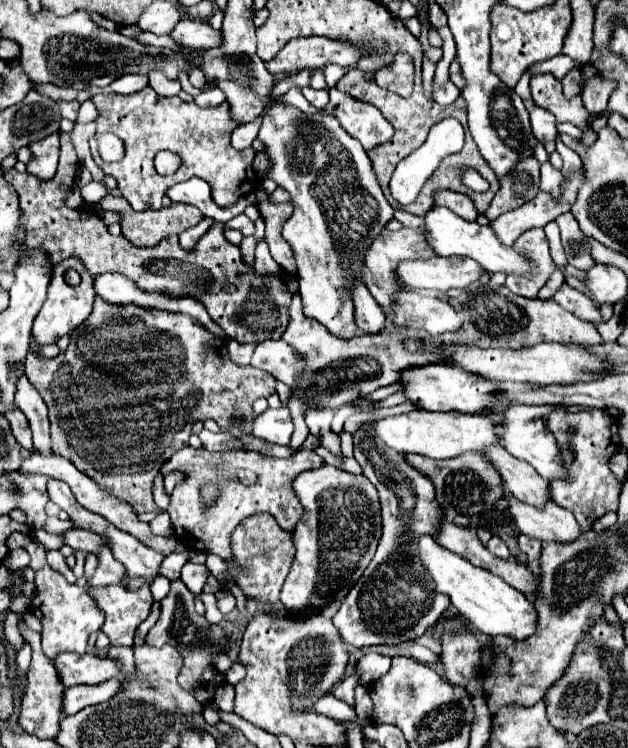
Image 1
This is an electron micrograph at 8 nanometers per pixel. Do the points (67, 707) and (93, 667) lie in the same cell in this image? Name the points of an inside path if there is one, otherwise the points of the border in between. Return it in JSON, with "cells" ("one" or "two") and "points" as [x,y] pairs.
{"cells":"two","points":[[65,689],[77,685],[95,686],[96,684],[101,684],[102,682],[109,680],[110,678],[122,678]]}

